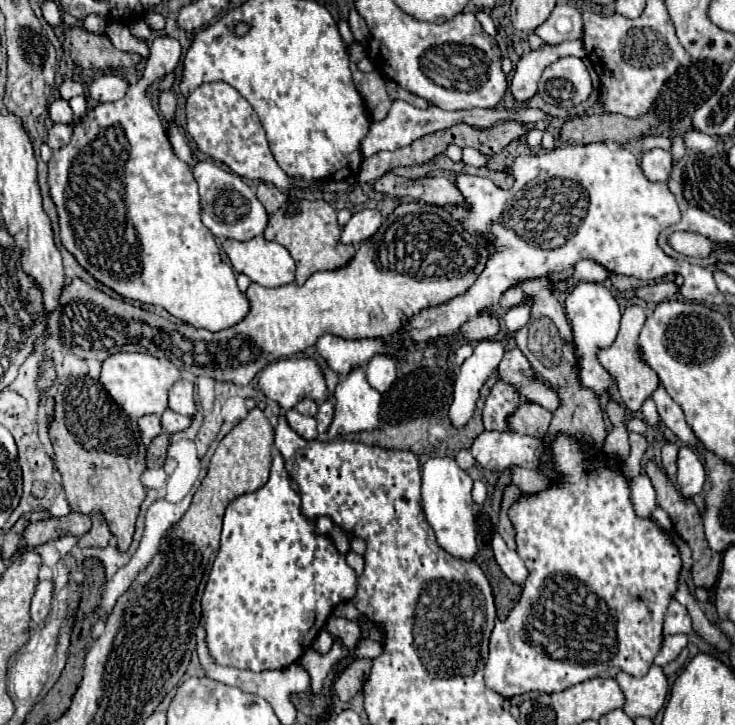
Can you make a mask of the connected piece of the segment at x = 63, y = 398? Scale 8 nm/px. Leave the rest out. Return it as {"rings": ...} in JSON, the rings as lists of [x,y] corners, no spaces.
{"rings":[[[80,376],[68,378],[68,388],[58,388],[56,414],[48,436],[56,452],[56,468],[62,474],[62,488],[72,512],[100,512],[116,538],[118,550],[126,552],[132,544],[140,504],[146,498],[146,488],[140,480],[146,470],[146,446],[140,442],[138,424],[124,414],[100,382],[90,376]]]}

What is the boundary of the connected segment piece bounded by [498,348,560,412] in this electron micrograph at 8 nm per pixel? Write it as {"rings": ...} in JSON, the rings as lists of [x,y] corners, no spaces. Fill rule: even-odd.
{"rings":[[[514,348],[508,350],[498,366],[500,378],[506,382],[516,382],[516,386],[520,386],[520,390],[524,390],[524,398],[544,406],[550,412],[556,412],[560,406],[560,398],[554,390],[544,390],[544,386],[540,386],[540,382],[534,378],[534,372],[530,370],[530,362],[526,360],[526,356]]]}

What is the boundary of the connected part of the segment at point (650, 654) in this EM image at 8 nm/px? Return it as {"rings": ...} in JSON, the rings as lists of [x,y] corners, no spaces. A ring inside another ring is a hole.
{"rings":[[[558,436],[554,446],[552,446],[552,452],[554,452],[554,464],[556,468],[562,472],[560,480],[552,482],[544,492],[540,494],[534,494],[534,496],[522,496],[512,508],[510,508],[510,518],[514,522],[514,528],[516,528],[516,544],[518,544],[518,554],[520,558],[524,558],[524,564],[528,568],[528,578],[526,578],[526,584],[524,584],[524,590],[522,590],[522,596],[518,600],[518,604],[514,606],[514,610],[508,614],[506,620],[502,622],[496,622],[494,630],[492,630],[492,636],[490,636],[490,654],[488,654],[488,660],[486,660],[486,668],[484,668],[484,682],[486,686],[500,694],[502,698],[510,700],[514,696],[520,696],[520,694],[526,694],[526,692],[562,692],[574,684],[584,682],[584,680],[590,680],[590,678],[614,678],[618,672],[628,672],[628,674],[634,674],[636,677],[642,677],[648,668],[652,666],[653,661],[662,648],[663,635],[663,623],[664,623],[664,610],[672,598],[672,592],[676,590],[676,582],[678,582],[678,572],[680,572],[680,554],[676,550],[676,546],[668,540],[668,536],[648,518],[638,518],[632,510],[632,502],[630,502],[630,484],[628,480],[624,478],[624,474],[620,472],[620,464],[616,466],[610,466],[610,468],[600,468],[600,470],[594,470],[590,472],[590,466],[592,466],[592,458],[586,456],[586,452],[582,450],[580,444],[572,442],[570,438],[564,438],[564,436]]]}

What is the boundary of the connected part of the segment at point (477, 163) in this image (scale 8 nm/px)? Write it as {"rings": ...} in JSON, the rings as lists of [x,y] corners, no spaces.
{"rings":[[[466,148],[466,150],[464,150],[464,160],[462,160],[462,162],[468,164],[468,166],[474,166],[474,168],[482,168],[482,166],[488,164],[488,160],[490,160],[490,158],[482,156],[478,150]]]}

